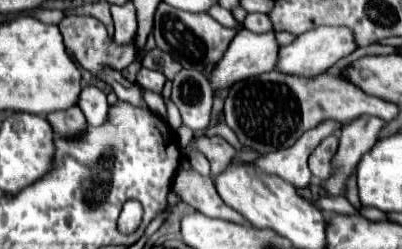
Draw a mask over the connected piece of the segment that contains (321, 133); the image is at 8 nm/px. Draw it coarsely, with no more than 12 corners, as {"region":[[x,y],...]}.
{"region":[[319,124],[291,148],[271,152],[255,164],[295,188],[311,182],[309,154],[341,124]]}

